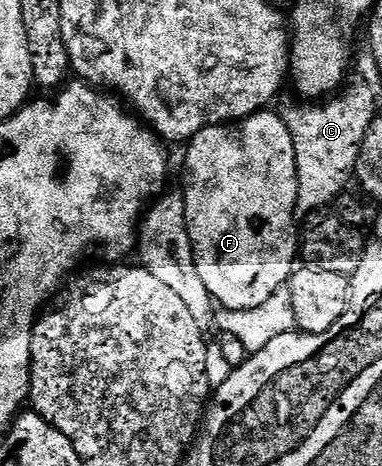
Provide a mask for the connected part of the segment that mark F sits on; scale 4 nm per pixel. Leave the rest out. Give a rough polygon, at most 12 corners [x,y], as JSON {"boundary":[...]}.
{"boundary":[[262,110],[188,141],[193,261],[221,308],[286,287],[295,142]]}

